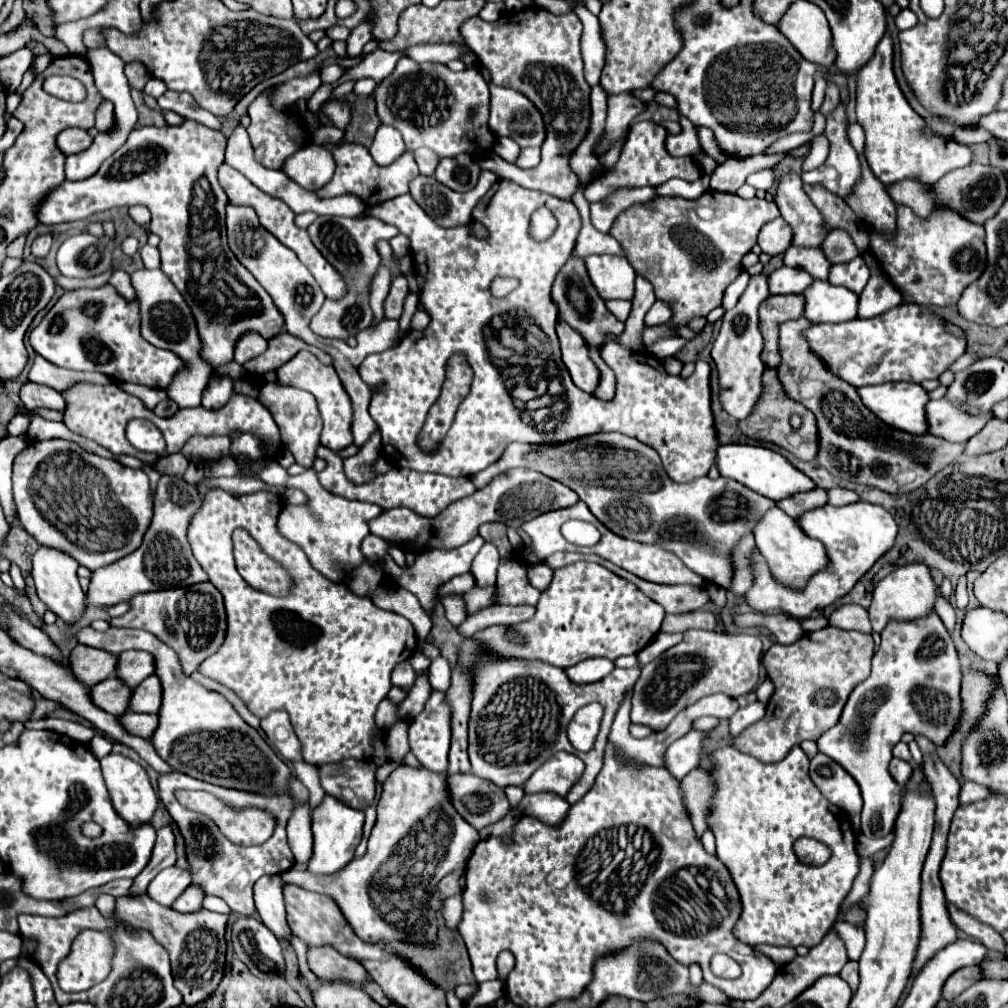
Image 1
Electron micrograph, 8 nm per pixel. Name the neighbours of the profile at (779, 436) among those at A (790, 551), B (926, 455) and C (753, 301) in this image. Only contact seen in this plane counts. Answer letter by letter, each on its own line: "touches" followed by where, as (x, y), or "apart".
A: apart
B: touches (804, 407)
C: touches (759, 396)

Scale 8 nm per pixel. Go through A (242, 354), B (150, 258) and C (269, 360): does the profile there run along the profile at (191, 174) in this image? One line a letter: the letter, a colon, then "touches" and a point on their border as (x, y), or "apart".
A: touches (244, 334)
B: touches (159, 256)
C: touches (275, 335)

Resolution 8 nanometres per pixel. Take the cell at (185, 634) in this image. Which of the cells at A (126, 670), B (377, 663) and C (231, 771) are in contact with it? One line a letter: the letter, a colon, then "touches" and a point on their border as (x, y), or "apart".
A: apart
B: touches (225, 620)
C: touches (160, 641)

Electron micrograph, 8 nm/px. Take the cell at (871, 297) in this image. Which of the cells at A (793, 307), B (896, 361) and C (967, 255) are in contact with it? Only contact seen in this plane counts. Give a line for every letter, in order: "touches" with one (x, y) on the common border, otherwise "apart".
A: apart
B: touches (880, 314)
C: touches (887, 276)

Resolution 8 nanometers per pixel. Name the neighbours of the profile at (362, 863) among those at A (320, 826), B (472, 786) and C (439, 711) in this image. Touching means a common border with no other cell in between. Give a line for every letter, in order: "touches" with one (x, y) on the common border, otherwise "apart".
A: touches (331, 873)
B: touches (455, 809)
C: touches (433, 771)

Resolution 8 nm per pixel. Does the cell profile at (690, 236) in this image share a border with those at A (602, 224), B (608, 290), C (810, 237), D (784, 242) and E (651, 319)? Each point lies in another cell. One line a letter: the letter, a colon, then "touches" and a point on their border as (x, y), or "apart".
A: touches (628, 208)
B: touches (630, 264)
C: touches (778, 207)
D: touches (763, 225)
E: touches (672, 316)

